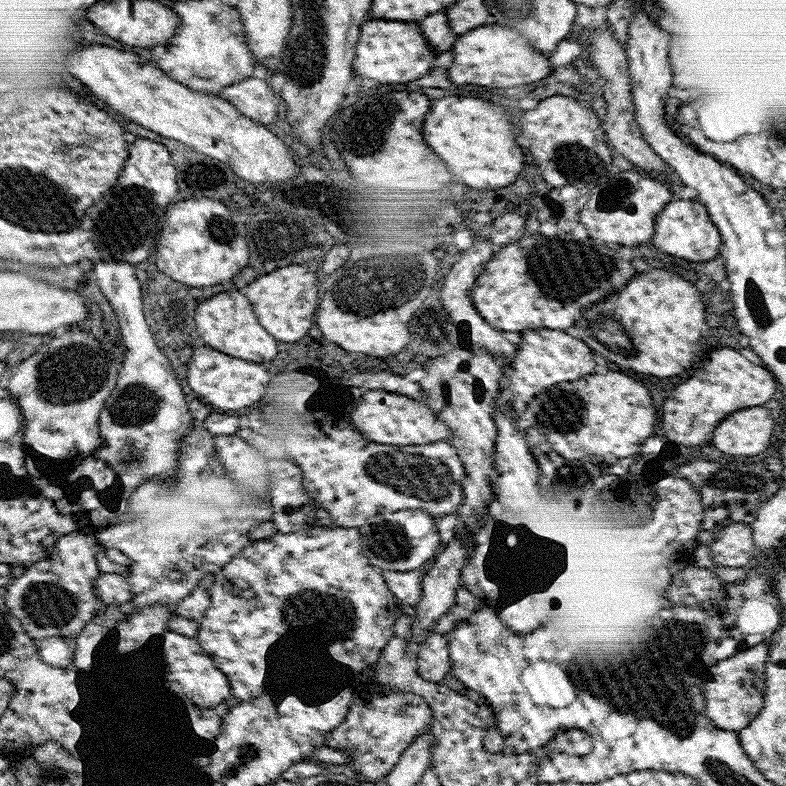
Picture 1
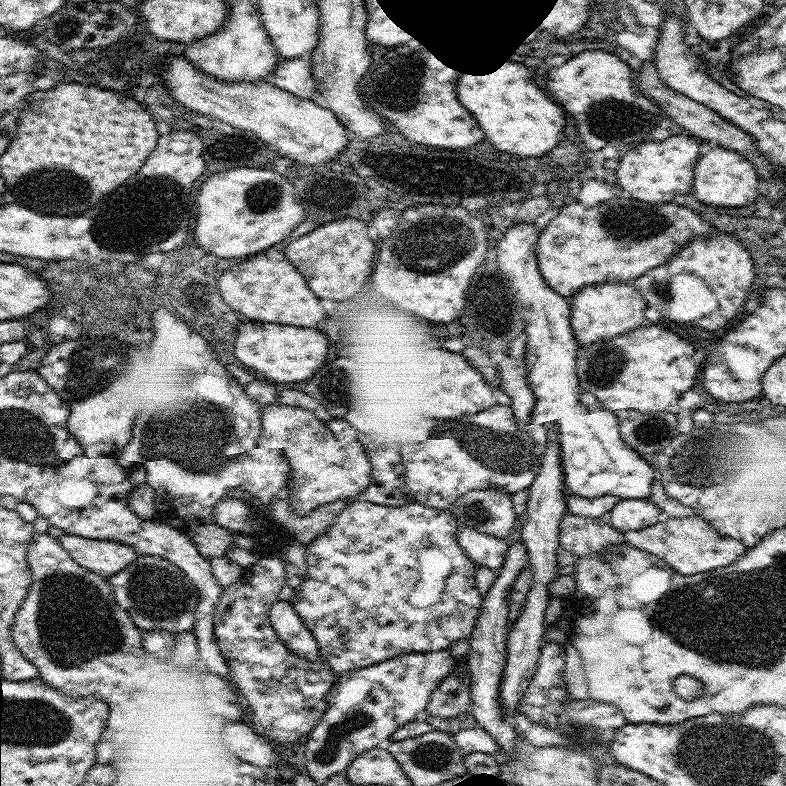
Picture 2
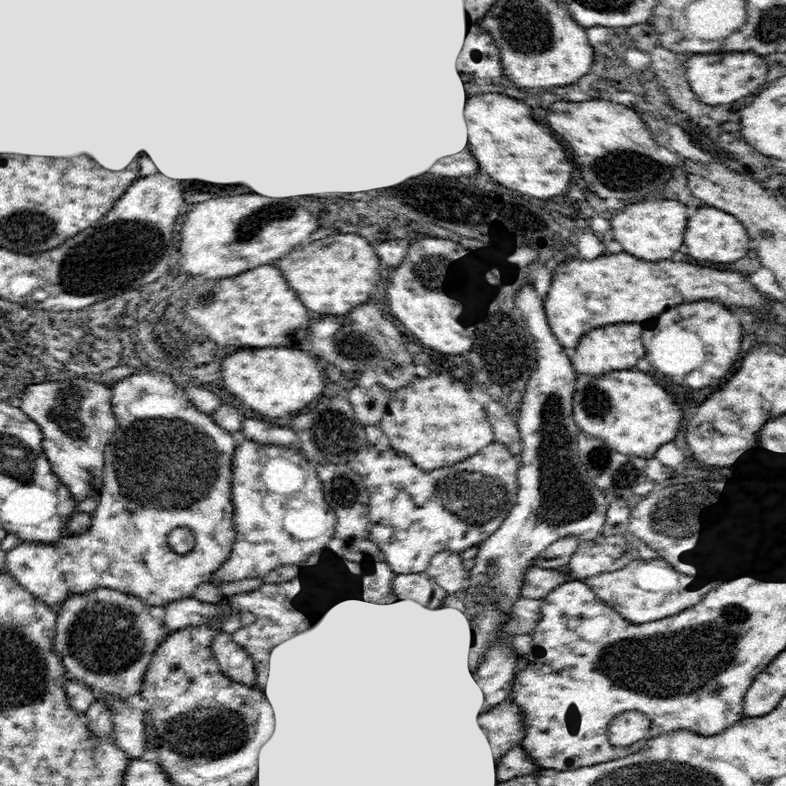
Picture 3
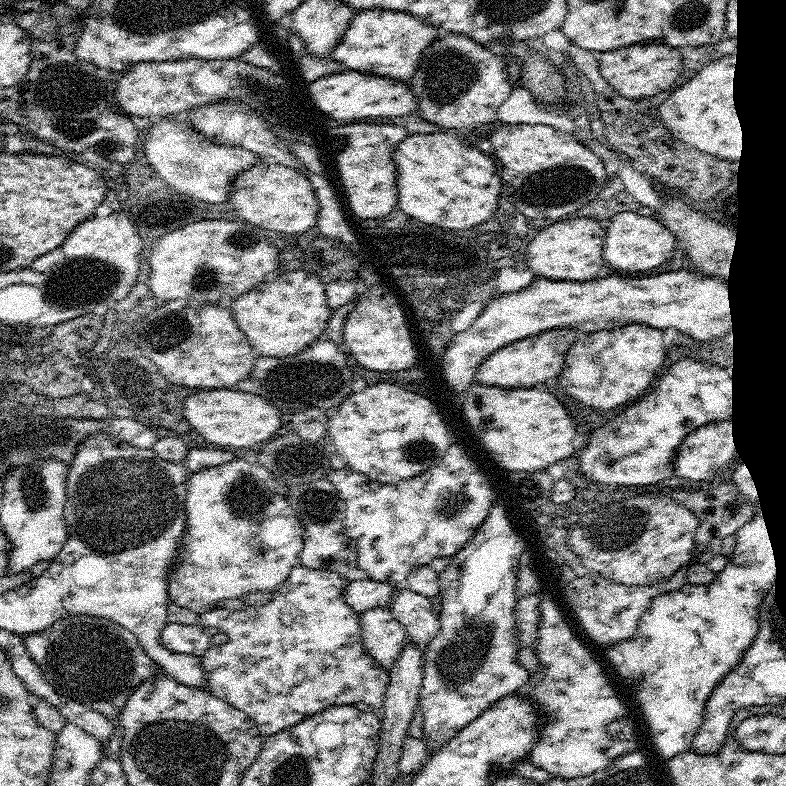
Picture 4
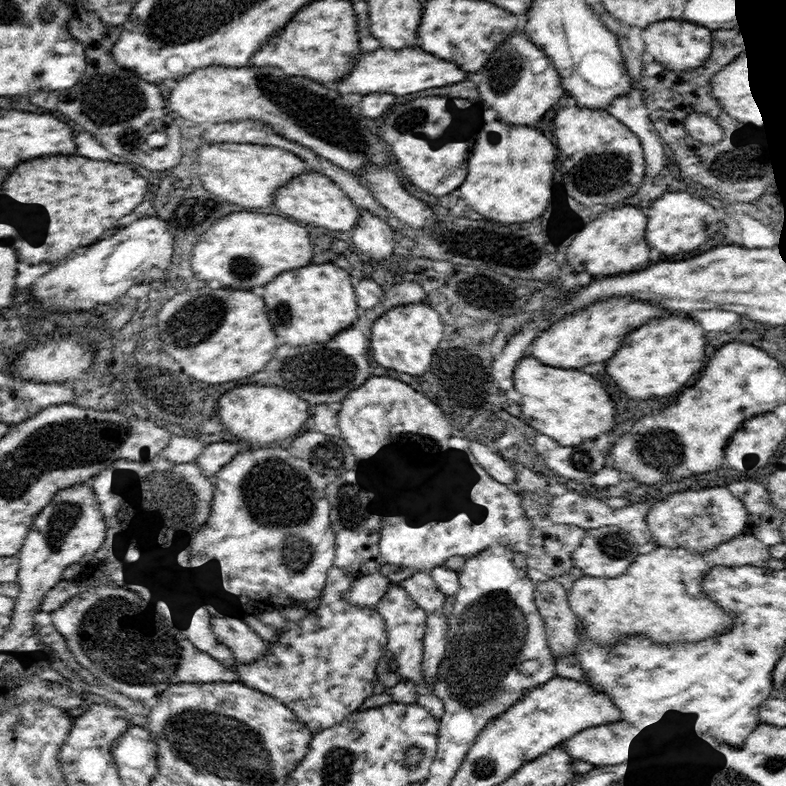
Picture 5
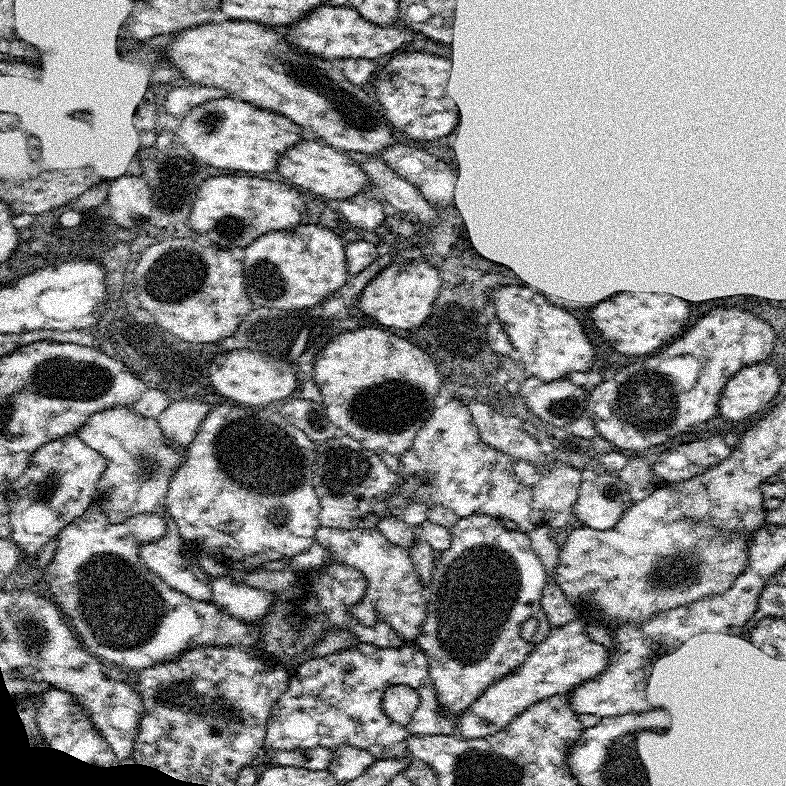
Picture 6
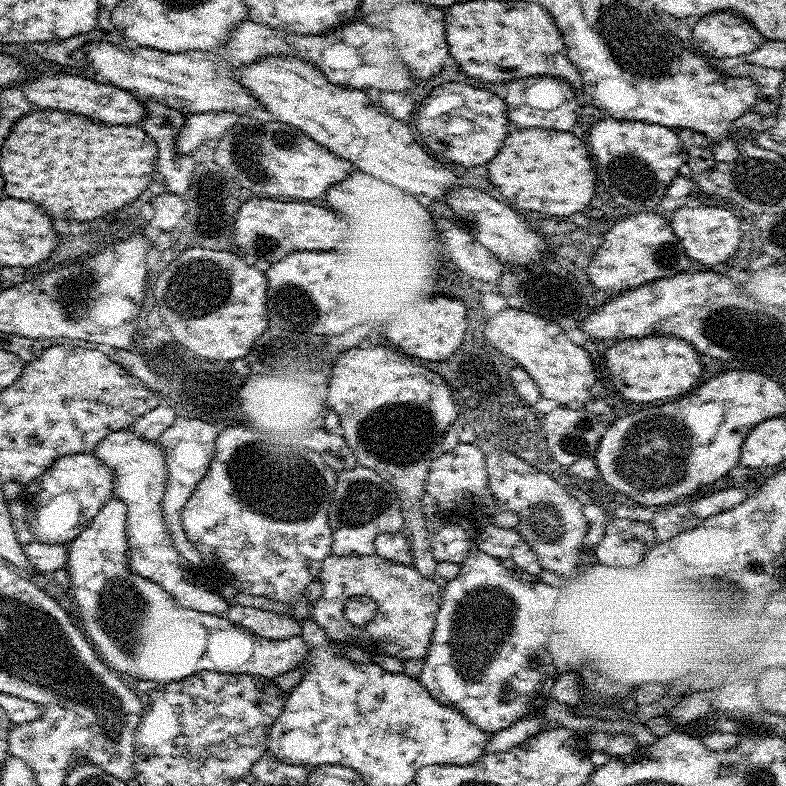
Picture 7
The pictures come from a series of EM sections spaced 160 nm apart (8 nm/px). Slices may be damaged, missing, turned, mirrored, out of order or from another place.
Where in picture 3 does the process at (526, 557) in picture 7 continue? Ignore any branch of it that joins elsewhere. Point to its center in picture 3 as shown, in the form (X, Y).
(416, 516)

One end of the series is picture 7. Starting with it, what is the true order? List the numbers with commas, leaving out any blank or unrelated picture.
7, 6, 5, 4, 3, 2, 1

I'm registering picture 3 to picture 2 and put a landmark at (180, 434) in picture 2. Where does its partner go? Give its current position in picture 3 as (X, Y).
(162, 458)

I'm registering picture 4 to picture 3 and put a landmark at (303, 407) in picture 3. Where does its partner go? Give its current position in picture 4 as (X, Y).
(262, 434)

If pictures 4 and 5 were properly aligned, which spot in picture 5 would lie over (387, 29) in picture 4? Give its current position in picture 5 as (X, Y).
(457, 3)

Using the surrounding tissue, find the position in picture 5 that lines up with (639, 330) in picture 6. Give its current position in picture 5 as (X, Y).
(645, 381)

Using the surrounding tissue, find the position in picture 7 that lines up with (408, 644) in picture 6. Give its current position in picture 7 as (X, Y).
(415, 673)

